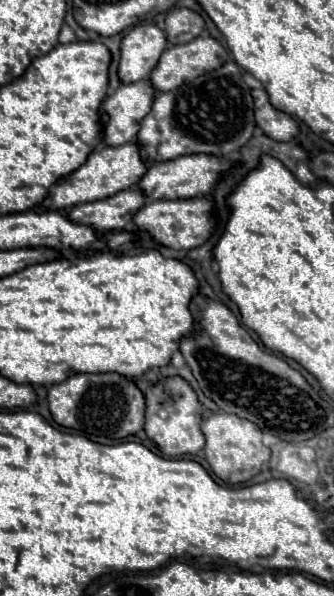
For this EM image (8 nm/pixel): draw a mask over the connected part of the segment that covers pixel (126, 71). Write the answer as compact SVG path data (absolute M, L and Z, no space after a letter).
M152 23L136 25L120 43L118 77L122 83L144 81L166 47L166 33Z

